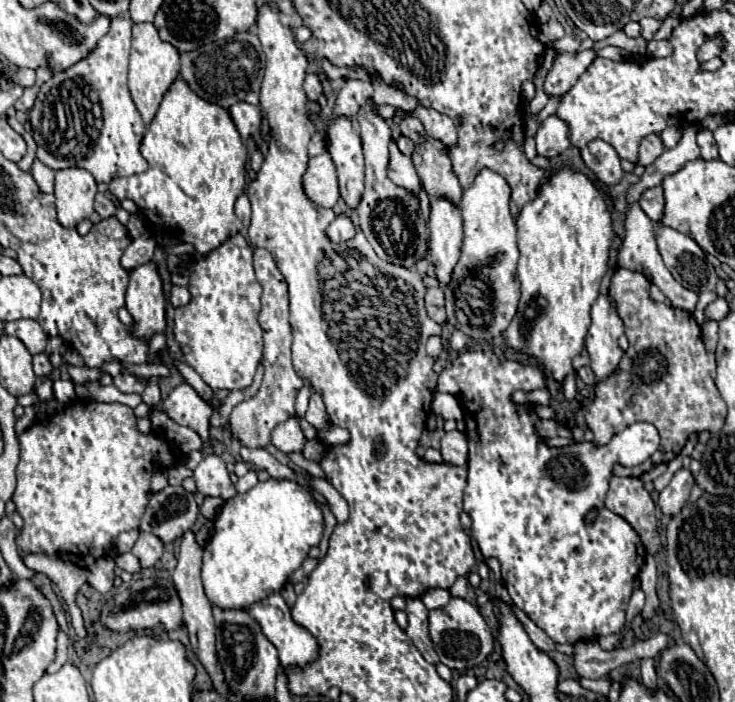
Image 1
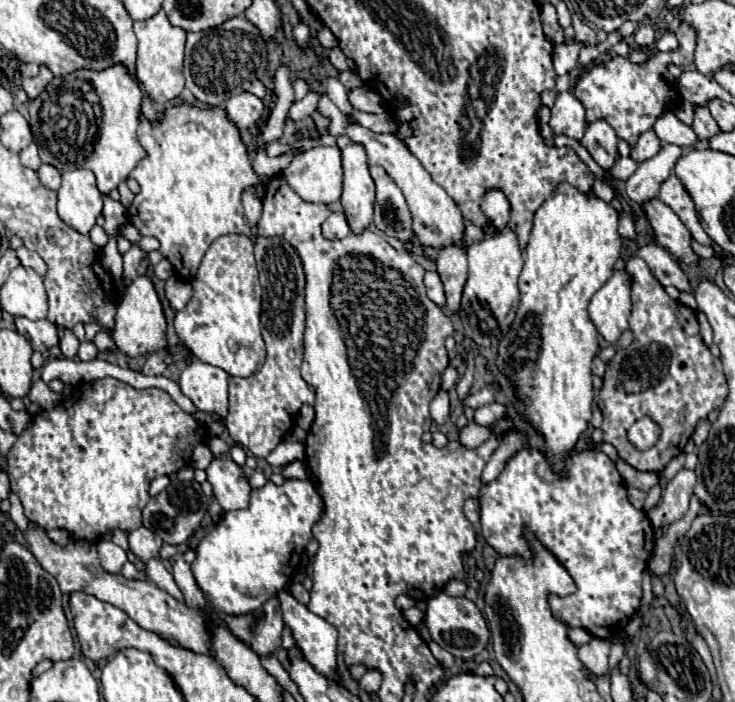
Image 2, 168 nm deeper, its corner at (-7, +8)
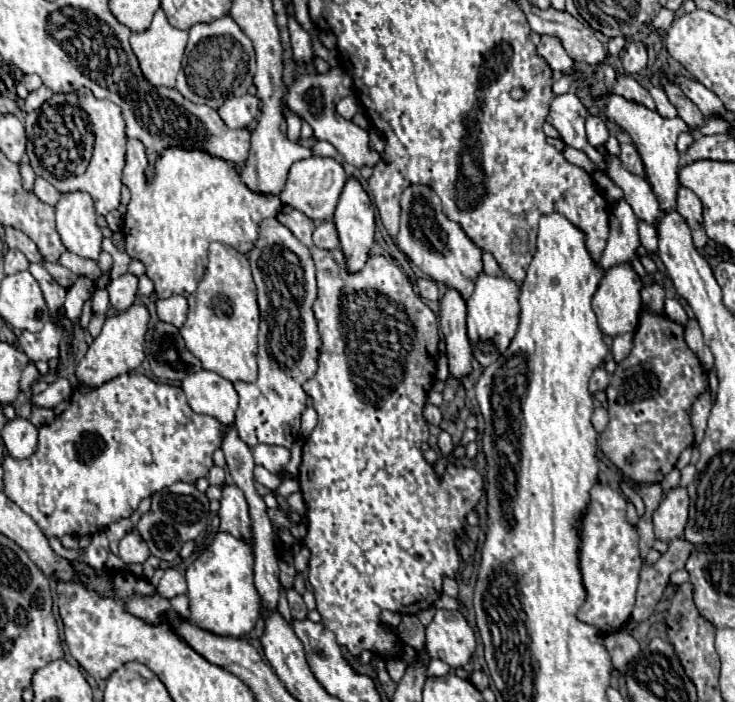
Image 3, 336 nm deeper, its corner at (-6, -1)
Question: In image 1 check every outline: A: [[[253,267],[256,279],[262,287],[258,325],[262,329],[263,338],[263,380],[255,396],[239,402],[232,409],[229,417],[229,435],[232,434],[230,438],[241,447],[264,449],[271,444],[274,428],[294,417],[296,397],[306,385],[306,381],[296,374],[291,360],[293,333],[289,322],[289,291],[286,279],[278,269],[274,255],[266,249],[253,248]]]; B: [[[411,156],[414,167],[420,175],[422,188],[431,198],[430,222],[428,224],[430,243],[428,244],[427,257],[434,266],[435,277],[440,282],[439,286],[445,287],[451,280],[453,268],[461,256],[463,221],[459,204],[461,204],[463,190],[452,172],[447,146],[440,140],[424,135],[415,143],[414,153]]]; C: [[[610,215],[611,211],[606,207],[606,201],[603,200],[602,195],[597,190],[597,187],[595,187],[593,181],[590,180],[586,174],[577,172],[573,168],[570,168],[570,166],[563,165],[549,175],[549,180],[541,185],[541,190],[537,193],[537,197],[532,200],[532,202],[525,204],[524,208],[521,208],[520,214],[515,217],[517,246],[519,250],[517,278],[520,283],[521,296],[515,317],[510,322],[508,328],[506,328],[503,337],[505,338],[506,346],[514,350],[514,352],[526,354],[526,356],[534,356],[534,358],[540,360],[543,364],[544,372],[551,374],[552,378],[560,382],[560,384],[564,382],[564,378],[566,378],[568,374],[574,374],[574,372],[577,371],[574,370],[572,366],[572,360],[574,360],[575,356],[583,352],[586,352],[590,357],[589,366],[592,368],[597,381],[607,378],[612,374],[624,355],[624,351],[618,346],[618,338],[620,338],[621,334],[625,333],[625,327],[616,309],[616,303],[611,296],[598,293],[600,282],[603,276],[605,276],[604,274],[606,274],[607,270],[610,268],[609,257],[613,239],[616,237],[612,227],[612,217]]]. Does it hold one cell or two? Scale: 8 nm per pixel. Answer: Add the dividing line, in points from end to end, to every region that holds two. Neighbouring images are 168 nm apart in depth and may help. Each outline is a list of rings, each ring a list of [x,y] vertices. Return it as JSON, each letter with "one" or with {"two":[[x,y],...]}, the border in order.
{"A":"one","B":{"two":[[431,198],[443,197],[449,199],[458,207]]},"C":{"two":[[599,294],[589,309],[590,322],[584,339],[585,351]]}}

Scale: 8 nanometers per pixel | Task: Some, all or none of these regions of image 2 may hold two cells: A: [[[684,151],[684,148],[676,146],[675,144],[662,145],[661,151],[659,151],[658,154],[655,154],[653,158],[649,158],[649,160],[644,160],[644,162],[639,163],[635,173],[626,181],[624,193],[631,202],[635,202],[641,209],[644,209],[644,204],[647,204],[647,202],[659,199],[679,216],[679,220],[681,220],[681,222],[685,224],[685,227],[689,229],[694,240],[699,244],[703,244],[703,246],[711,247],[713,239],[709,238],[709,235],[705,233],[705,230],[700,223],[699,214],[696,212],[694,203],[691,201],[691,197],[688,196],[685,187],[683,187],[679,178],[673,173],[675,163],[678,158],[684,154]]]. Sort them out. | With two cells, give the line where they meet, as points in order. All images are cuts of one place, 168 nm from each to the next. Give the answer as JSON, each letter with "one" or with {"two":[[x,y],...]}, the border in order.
{"A":{"two":[[672,171],[660,184],[657,194],[658,198]]}}

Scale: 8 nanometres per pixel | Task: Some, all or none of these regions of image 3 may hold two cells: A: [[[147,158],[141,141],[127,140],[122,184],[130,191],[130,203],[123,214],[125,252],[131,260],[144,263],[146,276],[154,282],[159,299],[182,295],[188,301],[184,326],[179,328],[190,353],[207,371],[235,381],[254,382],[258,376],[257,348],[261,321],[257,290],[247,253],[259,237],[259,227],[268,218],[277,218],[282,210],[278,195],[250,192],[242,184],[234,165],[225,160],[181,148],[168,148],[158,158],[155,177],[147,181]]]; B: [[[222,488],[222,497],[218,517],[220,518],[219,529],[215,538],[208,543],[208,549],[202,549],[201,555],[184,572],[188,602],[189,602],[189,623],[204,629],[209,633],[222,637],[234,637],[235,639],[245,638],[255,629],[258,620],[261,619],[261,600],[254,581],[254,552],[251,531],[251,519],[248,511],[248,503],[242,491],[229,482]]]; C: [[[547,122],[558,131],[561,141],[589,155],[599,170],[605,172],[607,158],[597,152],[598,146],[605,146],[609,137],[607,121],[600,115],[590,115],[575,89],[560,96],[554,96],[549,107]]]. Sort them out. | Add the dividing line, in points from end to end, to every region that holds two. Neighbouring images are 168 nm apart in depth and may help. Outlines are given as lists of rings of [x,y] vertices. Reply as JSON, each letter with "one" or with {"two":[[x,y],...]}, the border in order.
{"A":{"two":[[246,254],[228,244],[213,241],[208,246],[205,272],[194,290],[186,297]]},"B":{"two":[[218,531],[228,532],[235,537],[251,541]]},"C":{"two":[[589,114],[584,122],[586,139],[596,148]]}}

